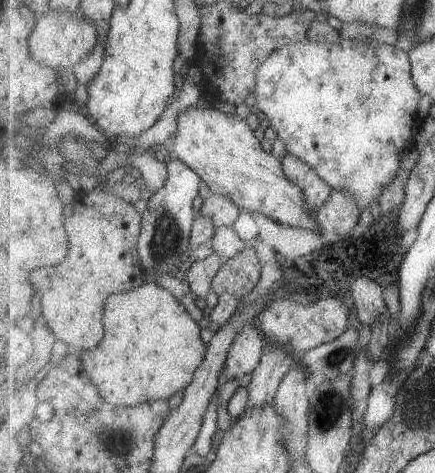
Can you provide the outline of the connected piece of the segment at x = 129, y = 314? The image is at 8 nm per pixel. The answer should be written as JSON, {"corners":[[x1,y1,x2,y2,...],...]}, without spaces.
{"corners":[[153,282,132,291,113,293,106,302,105,340,95,350,81,354,84,368,105,400,118,407,134,407,161,399,167,401,179,390,184,391,193,382,209,346,201,340,201,328,187,308]]}

